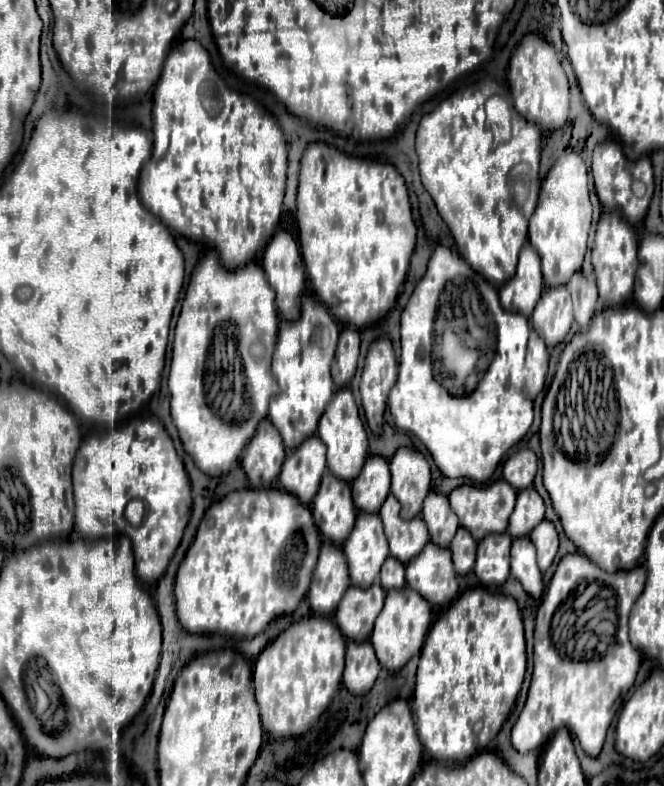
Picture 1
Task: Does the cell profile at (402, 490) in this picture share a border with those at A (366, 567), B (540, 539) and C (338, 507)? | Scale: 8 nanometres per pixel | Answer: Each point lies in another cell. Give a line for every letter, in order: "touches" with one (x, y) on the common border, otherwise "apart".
A: apart
B: apart
C: apart

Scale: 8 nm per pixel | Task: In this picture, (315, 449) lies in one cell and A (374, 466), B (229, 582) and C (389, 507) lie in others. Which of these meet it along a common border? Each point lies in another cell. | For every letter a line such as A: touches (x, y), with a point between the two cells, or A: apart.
A: apart
B: touches (292, 495)
C: apart

